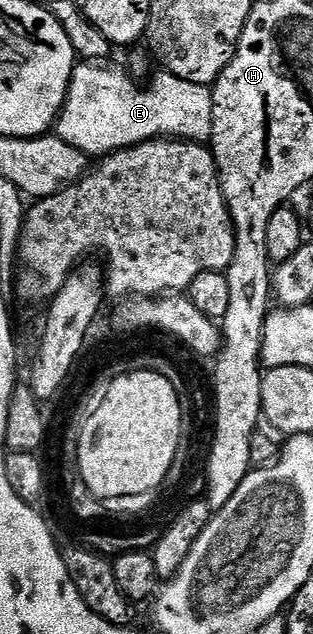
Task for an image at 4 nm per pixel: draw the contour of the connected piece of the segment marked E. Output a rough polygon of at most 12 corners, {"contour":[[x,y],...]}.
{"contour":[[75,64],[56,135],[94,159],[209,142],[211,86]]}

